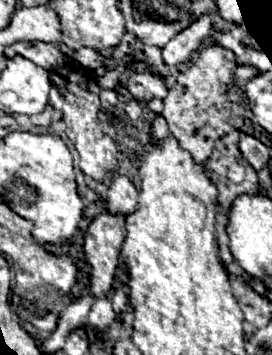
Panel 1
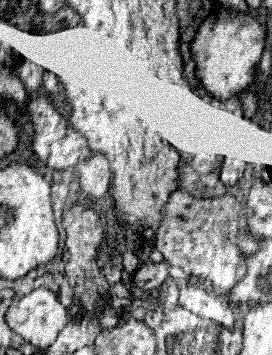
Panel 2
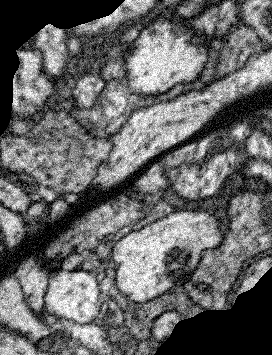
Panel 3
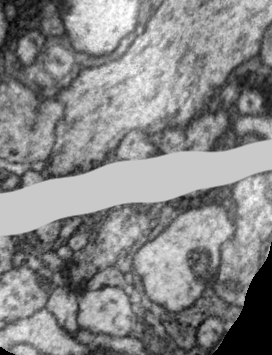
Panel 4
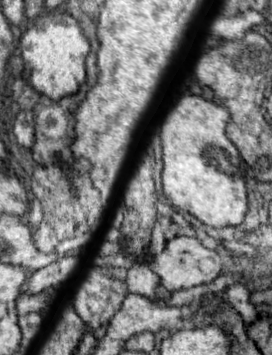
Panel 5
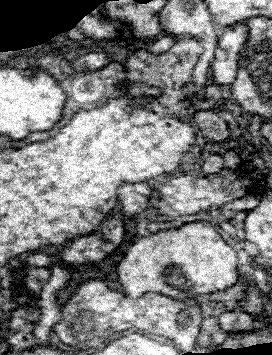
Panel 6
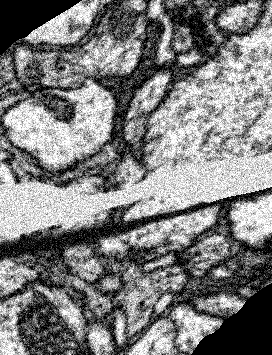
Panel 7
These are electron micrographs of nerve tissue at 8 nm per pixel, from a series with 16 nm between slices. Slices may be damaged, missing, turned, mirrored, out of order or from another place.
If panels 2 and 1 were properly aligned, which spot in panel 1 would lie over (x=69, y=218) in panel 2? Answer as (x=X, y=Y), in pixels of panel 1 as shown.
(x=88, y=168)

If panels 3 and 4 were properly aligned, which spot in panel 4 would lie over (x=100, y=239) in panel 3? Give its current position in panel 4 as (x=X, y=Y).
(x=118, y=254)

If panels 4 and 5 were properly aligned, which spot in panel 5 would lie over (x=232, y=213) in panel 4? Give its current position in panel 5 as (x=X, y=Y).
(x=211, y=97)

